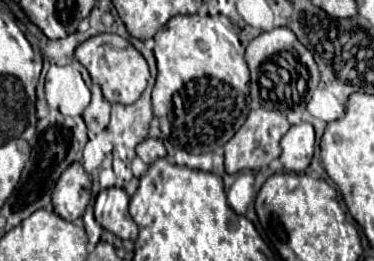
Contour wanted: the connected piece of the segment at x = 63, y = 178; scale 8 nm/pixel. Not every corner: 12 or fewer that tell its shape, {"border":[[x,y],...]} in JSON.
{"border":[[82,163],[60,175],[52,193],[54,213],[78,219],[90,201]]}

